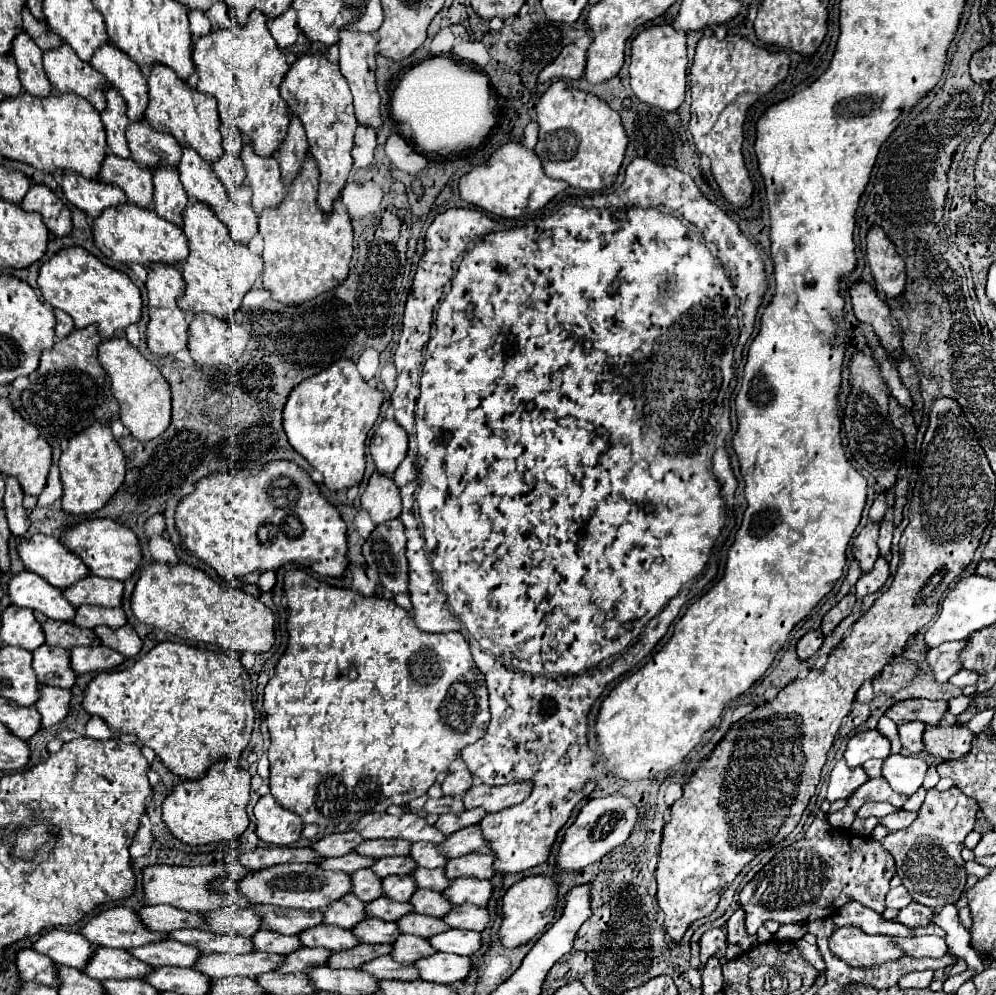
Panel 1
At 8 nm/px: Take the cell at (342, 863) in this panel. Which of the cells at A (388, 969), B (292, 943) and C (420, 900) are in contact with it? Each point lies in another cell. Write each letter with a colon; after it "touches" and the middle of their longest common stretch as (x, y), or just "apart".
A: apart
B: apart
C: apart

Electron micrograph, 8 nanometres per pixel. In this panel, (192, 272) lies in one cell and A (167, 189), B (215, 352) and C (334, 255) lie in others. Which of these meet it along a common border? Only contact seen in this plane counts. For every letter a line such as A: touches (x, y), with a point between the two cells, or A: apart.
A: touches (183, 214)
B: touches (211, 315)
C: touches (263, 265)

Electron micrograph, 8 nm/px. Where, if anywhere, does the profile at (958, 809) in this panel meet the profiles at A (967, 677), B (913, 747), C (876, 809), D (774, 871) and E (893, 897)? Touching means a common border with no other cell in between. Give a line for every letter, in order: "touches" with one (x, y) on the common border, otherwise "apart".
A: apart
B: apart
C: apart
D: touches (891, 855)
E: touches (907, 892)

